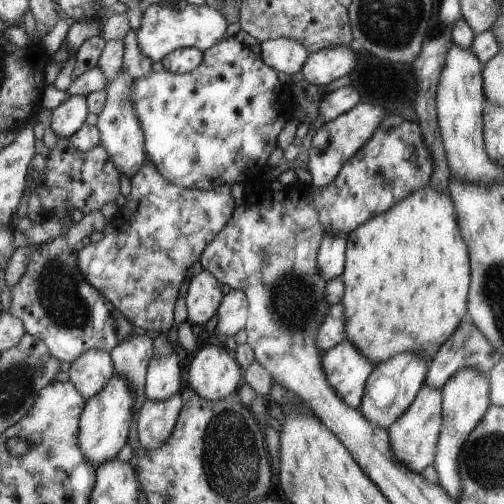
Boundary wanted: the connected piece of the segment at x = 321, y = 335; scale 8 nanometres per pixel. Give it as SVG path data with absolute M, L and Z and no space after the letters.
M336 303L330 306L328 316L324 318L323 324L318 328L316 334L316 348L324 354L334 348L339 342L347 338L347 323L344 318L344 306Z

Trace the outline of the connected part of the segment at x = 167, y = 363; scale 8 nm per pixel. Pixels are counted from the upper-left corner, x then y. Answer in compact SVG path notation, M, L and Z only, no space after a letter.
M176 351L166 356L153 354L147 368L145 392L148 400L168 400L181 392L182 368Z

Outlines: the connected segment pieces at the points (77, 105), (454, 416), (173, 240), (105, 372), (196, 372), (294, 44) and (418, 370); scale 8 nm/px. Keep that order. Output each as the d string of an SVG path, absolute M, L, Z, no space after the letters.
M71 95L52 111L50 128L56 136L68 138L84 124L88 113L86 96Z
M468 366L456 370L442 387L443 426L439 434L439 444L435 456L435 469L439 476L439 485L458 502L462 494L462 480L459 473L459 455L463 451L468 434L476 428L491 406L491 380L488 374L478 368Z
M148 160L129 180L132 188L125 197L124 206L110 218L110 222L106 222L102 240L91 241L79 251L79 267L86 282L103 294L106 300L110 300L115 308L123 311L125 320L130 320L130 324L143 332L154 335L155 332L168 332L172 328L174 304L178 300L178 292L182 292L180 288L188 268L200 260L202 250L215 240L230 221L236 202L230 194L230 185L222 185L214 190L182 188L168 182Z
M91 348L71 362L70 369L67 371L76 390L90 400L104 386L108 386L115 373L115 363L112 362L111 354L108 352Z
M206 345L197 350L188 370L188 382L202 398L222 400L233 394L236 397L240 370L236 360L218 350L216 345Z
M277 38L261 43L261 58L272 66L274 70L280 70L282 76L287 79L296 74L304 66L310 56L310 52L302 46L300 40L290 38Z
M403 352L376 365L375 370L372 370L372 376L368 378L363 404L359 406L364 418L367 418L368 422L388 430L415 401L416 394L427 380L429 364L428 360L422 356Z

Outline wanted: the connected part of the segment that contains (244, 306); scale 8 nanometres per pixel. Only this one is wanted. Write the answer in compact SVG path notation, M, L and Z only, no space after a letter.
M231 289L224 295L223 304L220 305L217 331L227 337L233 337L247 325L248 300L244 290Z

